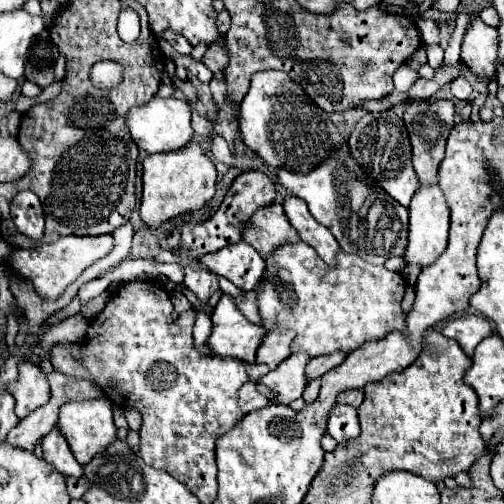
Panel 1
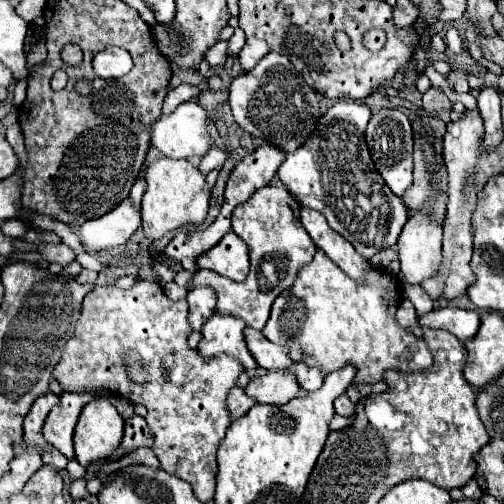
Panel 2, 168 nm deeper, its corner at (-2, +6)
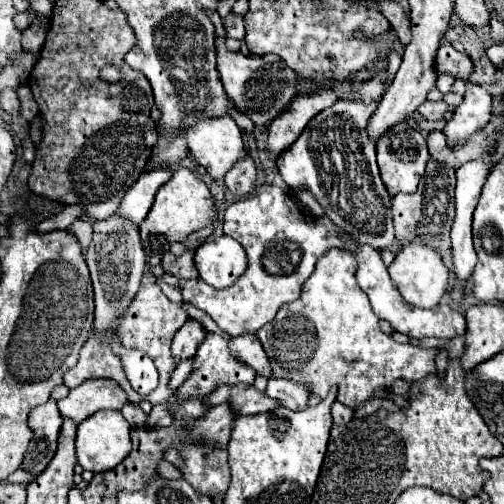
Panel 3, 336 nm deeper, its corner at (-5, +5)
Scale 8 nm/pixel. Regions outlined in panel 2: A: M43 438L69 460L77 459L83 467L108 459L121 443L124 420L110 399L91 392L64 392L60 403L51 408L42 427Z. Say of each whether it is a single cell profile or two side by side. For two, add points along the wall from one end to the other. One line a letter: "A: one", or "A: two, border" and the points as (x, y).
A: two, border (96, 397), (92, 398), (78, 414), (73, 429), (73, 451), (75, 458)

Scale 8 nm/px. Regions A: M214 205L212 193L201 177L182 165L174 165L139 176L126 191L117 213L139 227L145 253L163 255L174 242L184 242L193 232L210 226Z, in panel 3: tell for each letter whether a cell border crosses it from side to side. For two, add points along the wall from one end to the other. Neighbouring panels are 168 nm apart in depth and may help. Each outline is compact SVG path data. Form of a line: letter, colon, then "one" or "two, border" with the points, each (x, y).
A: two, border (171, 167), (171, 175), (157, 190), (147, 214), (140, 222), (140, 226)

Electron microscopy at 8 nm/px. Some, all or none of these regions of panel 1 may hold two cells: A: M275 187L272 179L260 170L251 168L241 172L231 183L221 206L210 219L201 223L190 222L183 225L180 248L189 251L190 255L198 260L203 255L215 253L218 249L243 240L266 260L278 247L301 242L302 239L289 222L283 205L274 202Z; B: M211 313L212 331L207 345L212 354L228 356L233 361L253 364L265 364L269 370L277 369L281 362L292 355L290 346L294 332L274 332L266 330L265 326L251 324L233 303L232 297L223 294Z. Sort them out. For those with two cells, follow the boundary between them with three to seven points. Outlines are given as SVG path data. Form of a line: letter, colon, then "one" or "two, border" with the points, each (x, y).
A: two, border (273, 202), (257, 208), (252, 213), (243, 226), (240, 234), (241, 240)
B: two, border (266, 330), (256, 348), (256, 361)

